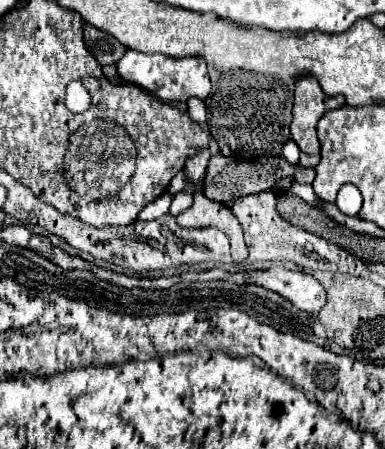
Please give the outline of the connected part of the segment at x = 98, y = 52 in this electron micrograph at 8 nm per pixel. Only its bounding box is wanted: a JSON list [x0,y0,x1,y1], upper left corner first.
[84,29,128,65]

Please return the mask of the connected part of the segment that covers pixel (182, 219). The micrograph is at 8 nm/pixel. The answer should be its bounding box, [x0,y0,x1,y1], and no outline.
[176,191,248,263]

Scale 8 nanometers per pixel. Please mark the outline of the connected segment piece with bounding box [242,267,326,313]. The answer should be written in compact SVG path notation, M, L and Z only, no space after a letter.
M272 267L268 271L242 273L242 277L246 283L256 283L280 293L302 311L318 313L326 305L326 289L312 275L306 273L284 267Z

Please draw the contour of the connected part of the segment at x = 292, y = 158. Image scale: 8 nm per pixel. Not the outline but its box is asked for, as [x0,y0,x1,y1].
[282,139,300,163]

